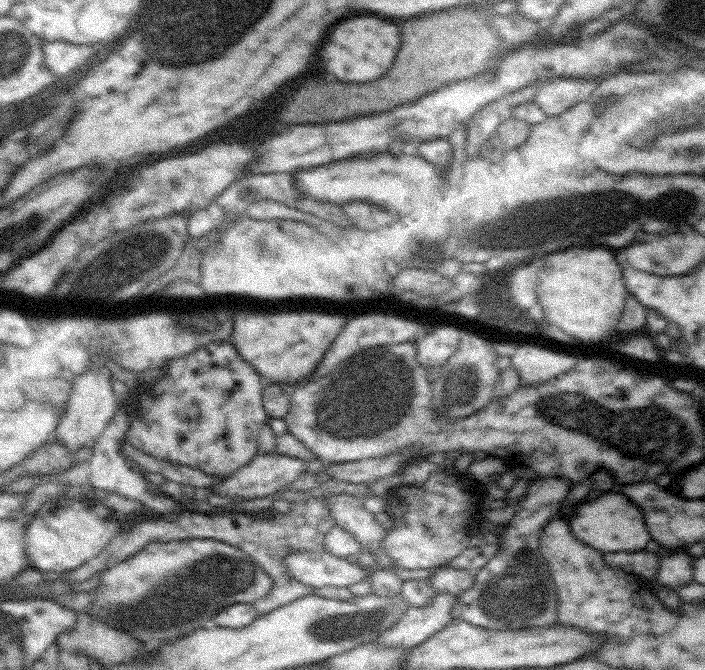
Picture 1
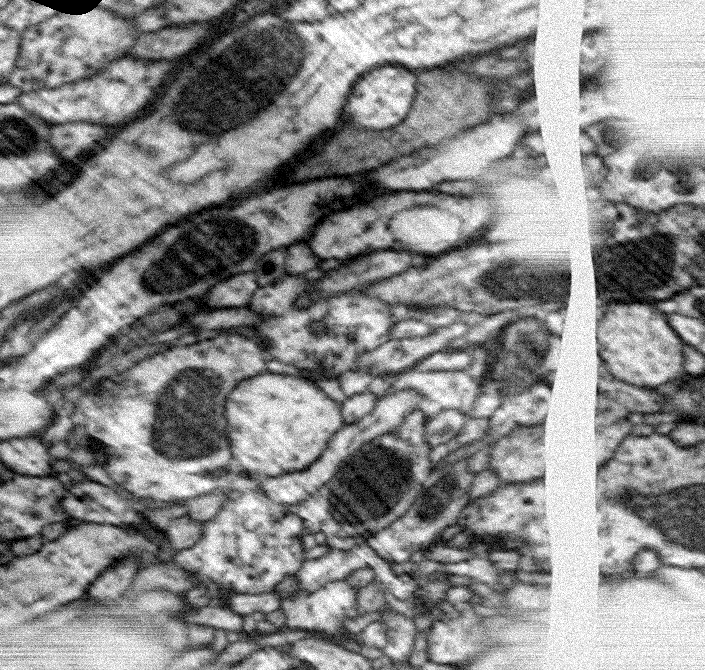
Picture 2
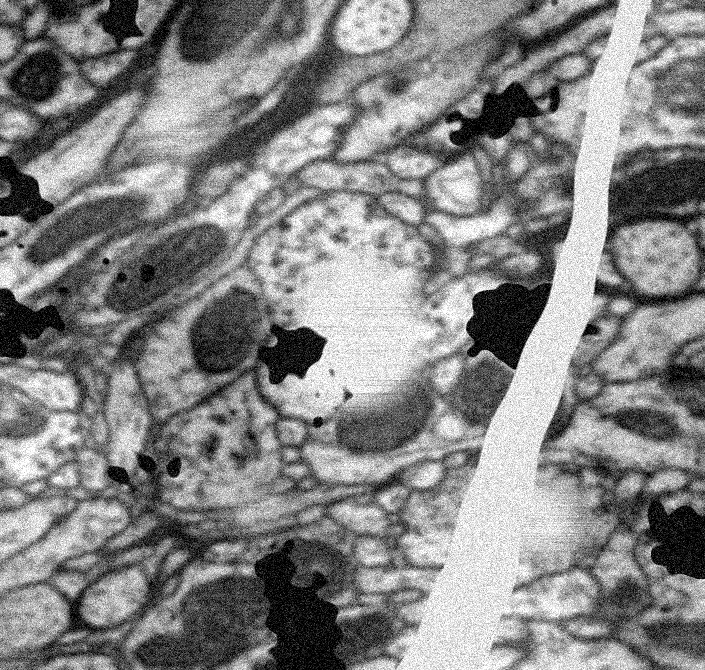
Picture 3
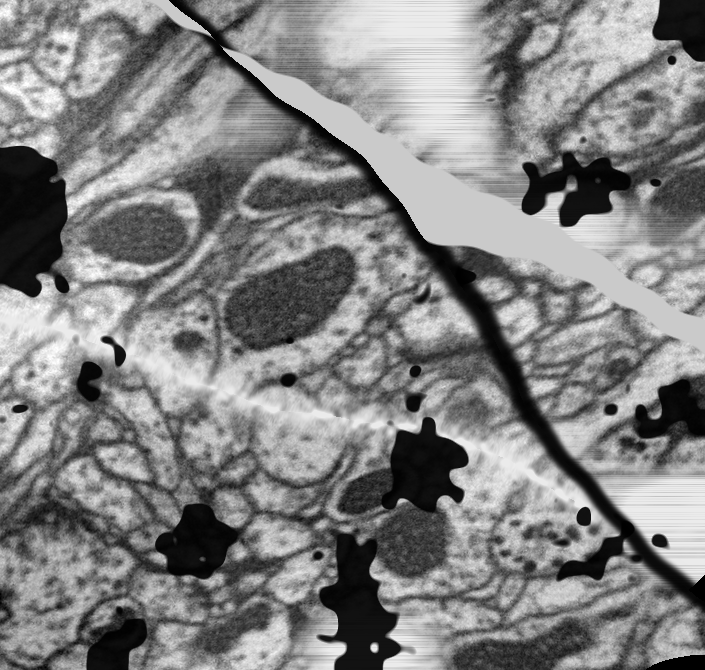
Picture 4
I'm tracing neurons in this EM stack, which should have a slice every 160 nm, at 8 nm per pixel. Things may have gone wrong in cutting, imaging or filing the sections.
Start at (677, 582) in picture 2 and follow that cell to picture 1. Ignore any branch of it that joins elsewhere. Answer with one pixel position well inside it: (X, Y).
(672, 521)

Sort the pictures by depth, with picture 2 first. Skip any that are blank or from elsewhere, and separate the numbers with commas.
2, 1, 3, 4

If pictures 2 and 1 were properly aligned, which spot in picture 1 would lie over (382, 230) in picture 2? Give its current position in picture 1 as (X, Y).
(352, 187)

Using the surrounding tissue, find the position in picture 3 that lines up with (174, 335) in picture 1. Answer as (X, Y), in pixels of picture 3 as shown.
(195, 390)

